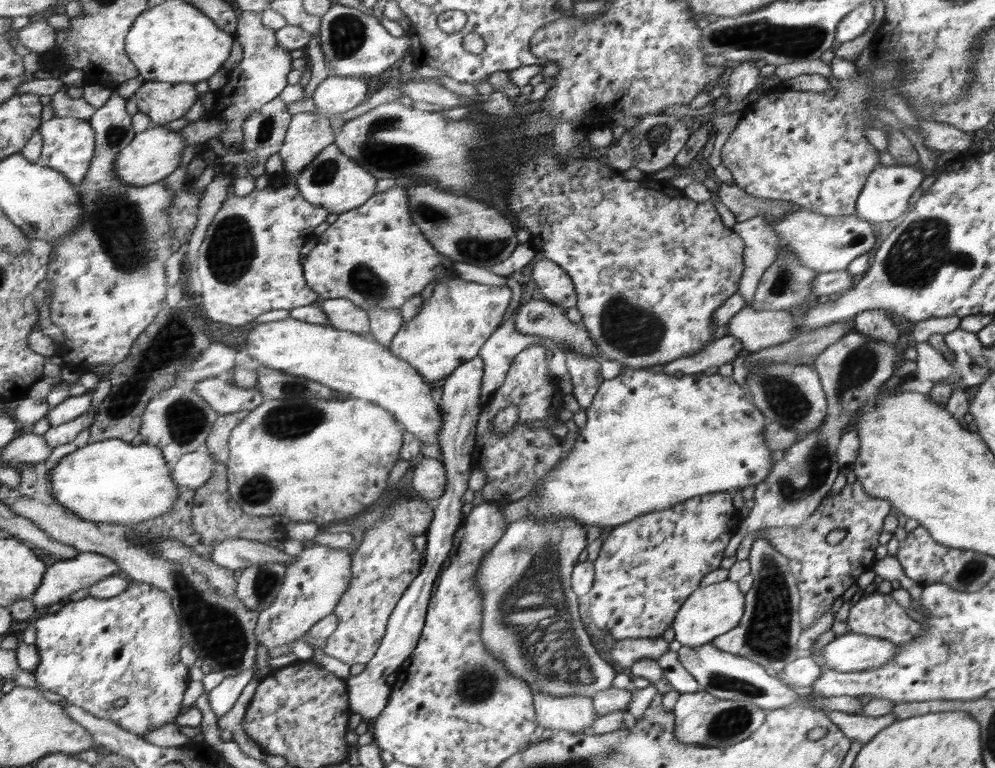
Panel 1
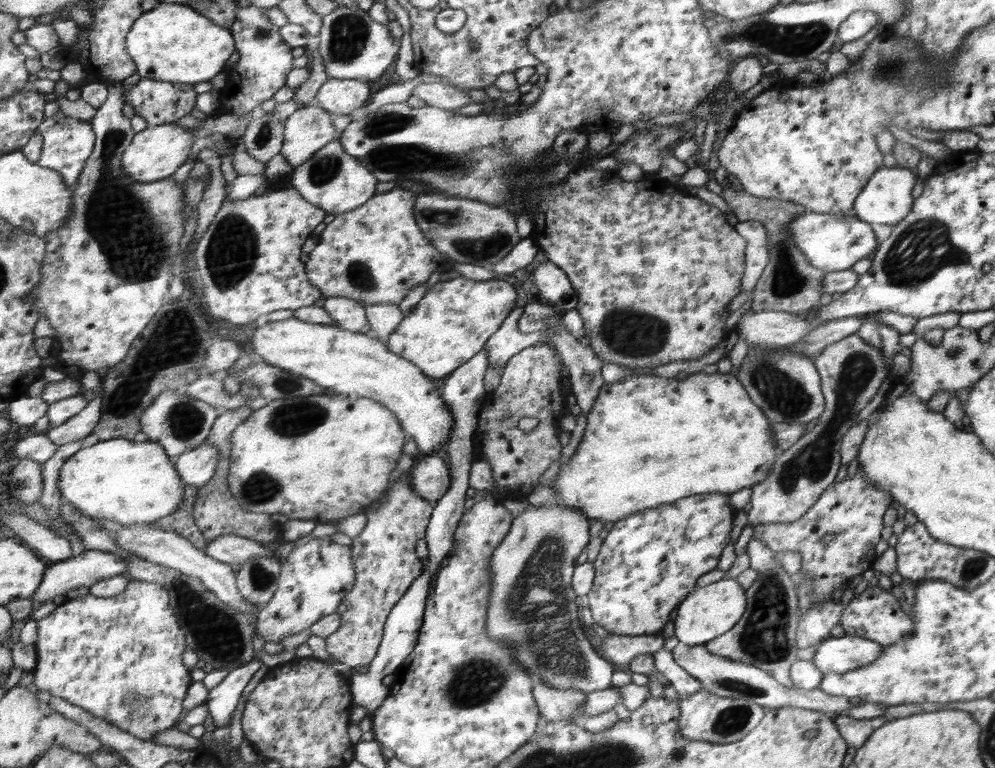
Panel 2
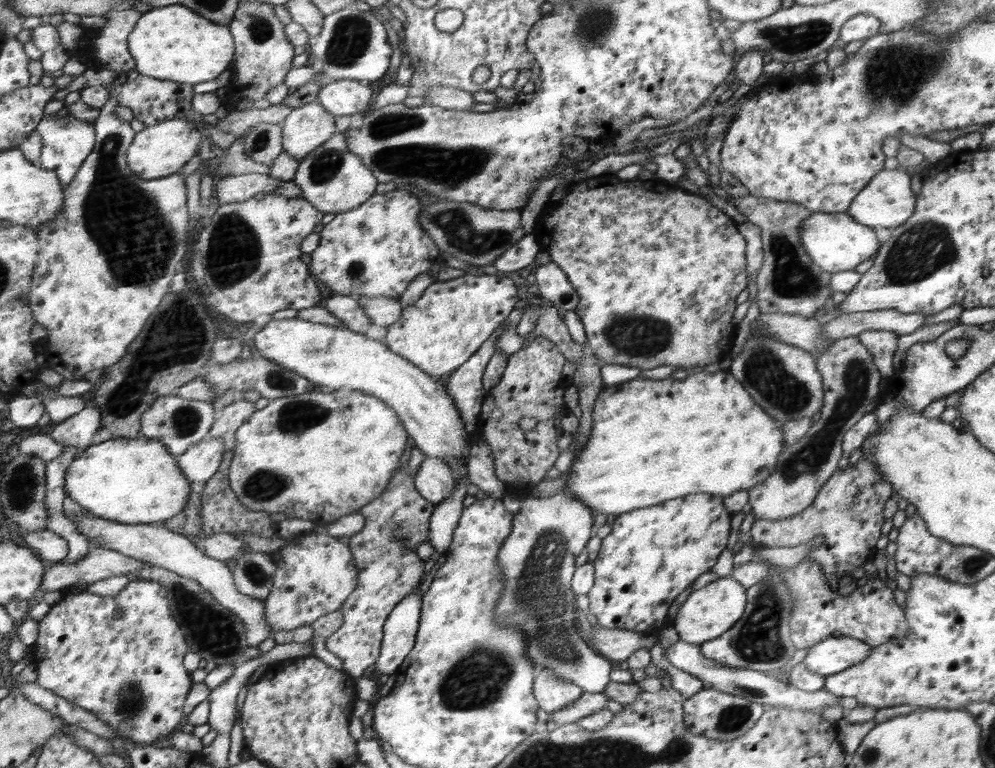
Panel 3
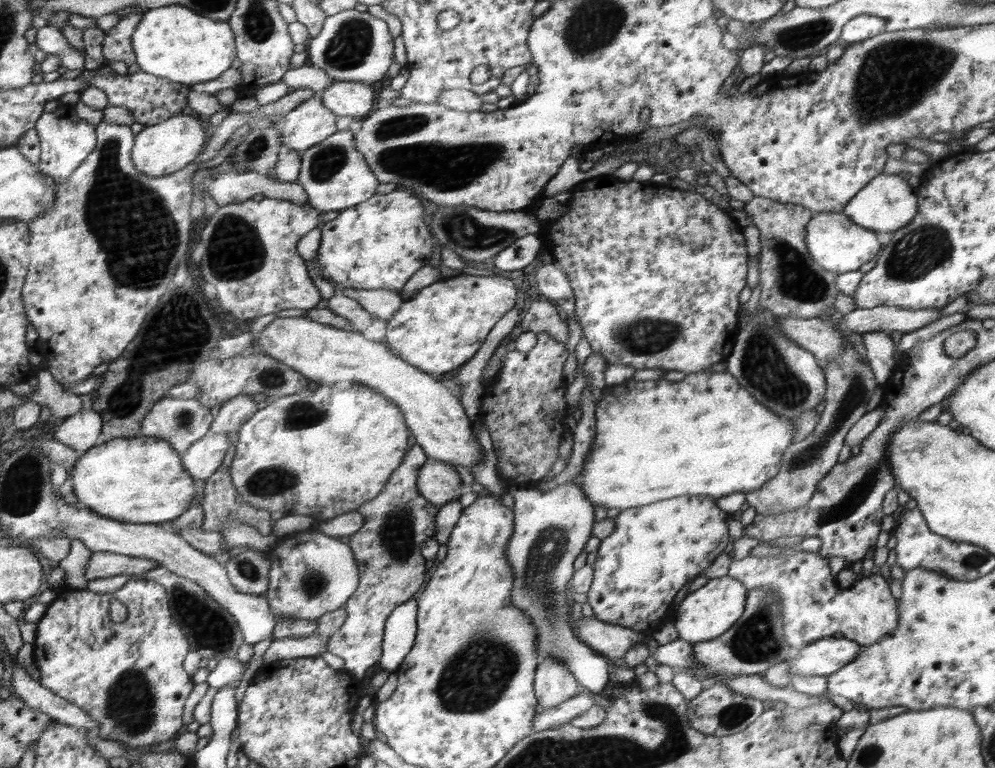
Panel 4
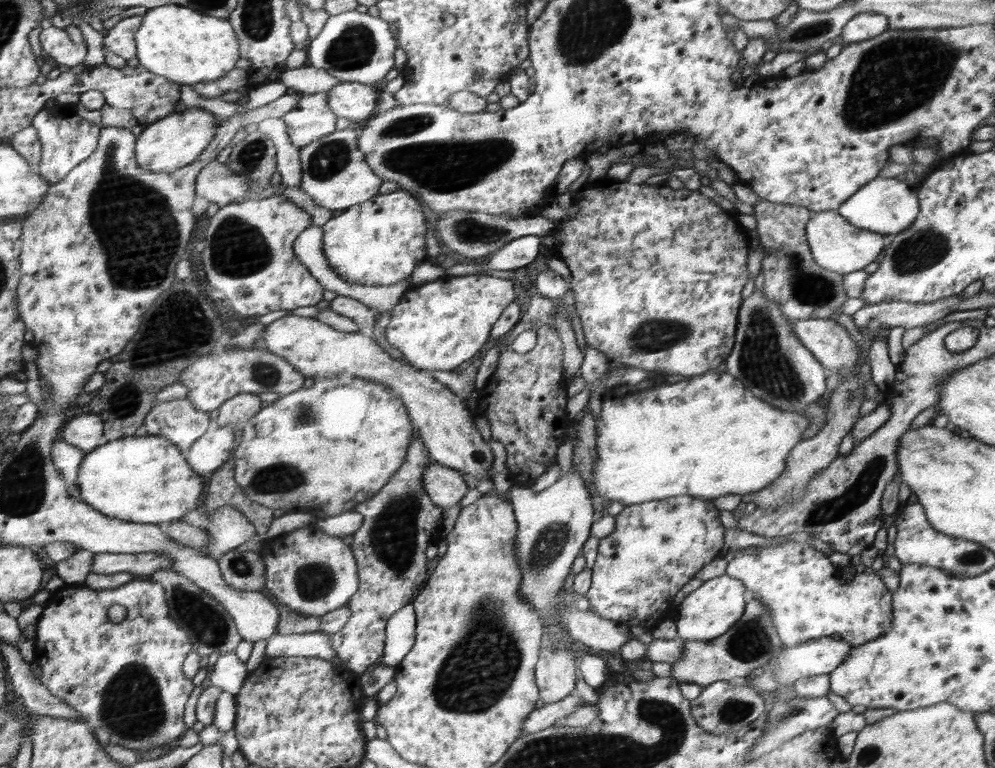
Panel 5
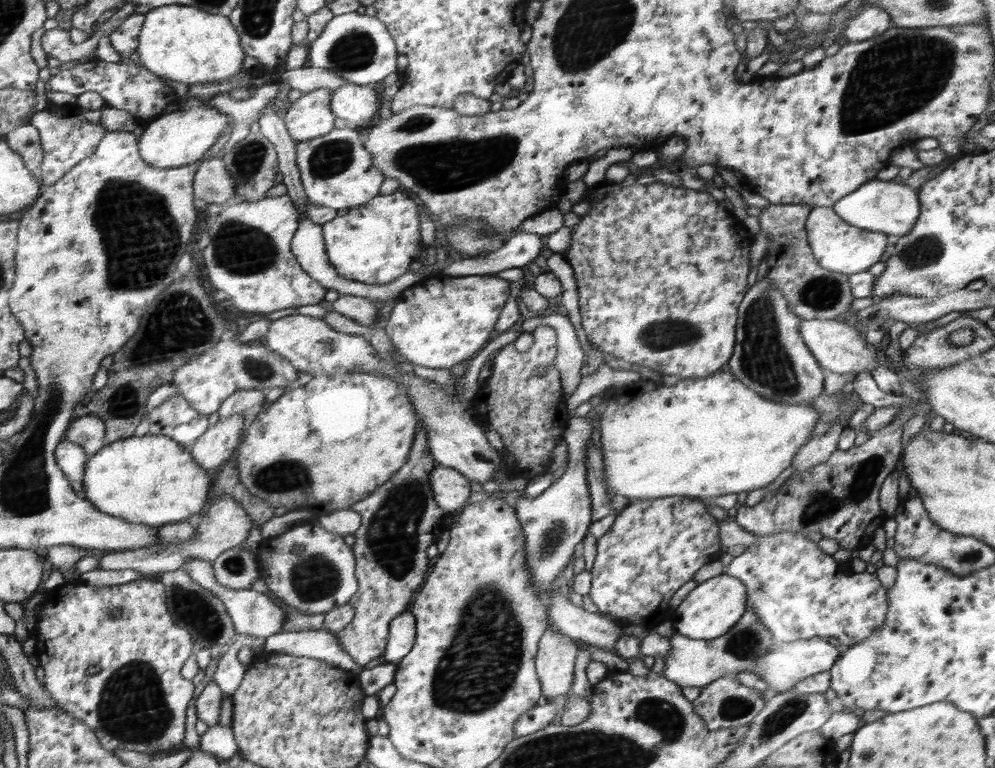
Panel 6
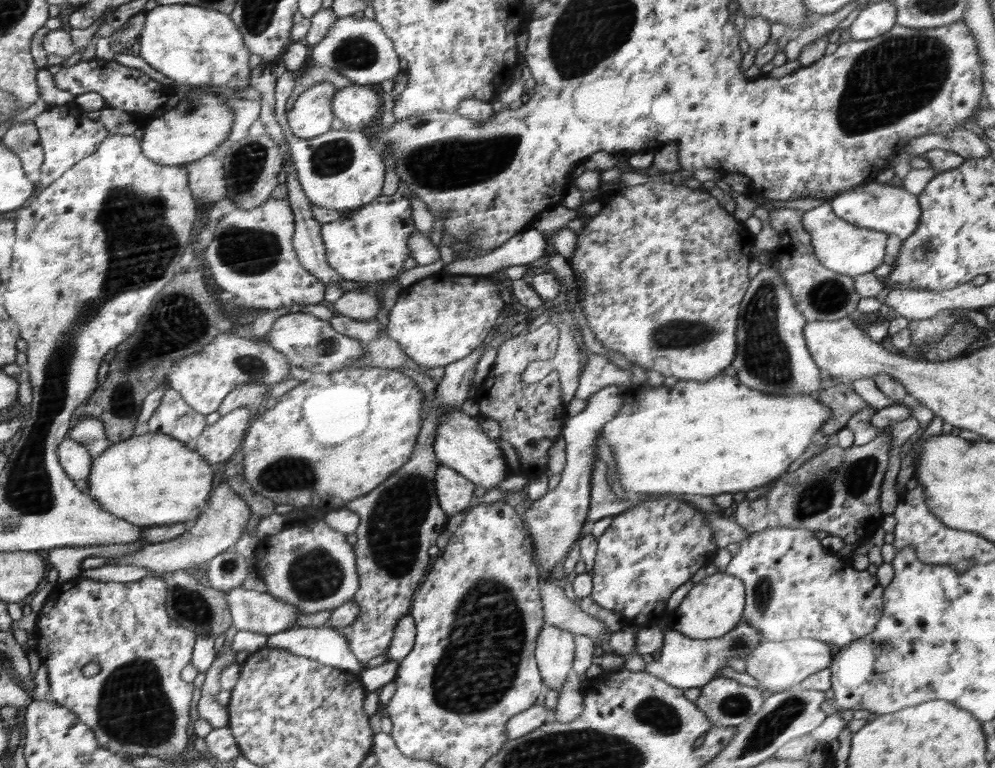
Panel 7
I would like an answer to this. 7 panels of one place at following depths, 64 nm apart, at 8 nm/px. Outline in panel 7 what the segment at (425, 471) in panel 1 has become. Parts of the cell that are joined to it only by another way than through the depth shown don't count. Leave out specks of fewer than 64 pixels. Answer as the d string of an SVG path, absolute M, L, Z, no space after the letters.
M444 465L436 470L434 486L437 487L442 510L451 515L466 512L476 490L476 486L465 475L458 474L453 468Z

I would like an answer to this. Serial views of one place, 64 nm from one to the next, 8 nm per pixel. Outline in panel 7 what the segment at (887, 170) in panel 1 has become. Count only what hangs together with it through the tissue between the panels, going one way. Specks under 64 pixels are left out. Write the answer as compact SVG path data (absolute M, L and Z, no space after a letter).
M872 180L843 193L838 193L838 196L829 202L829 205L833 207L834 214L846 219L846 222L874 230L882 230L888 234L896 234L900 240L912 237L918 225L921 224L921 203L916 194L910 194L910 191L904 188Z

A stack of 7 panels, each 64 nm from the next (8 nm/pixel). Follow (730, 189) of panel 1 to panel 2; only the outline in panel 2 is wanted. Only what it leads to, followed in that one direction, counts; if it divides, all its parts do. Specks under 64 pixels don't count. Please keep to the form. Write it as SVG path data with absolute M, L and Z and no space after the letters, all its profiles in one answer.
M723 189L720 196L727 202L732 213L738 221L758 220L765 224L769 232L769 252L770 260L766 265L756 288L753 290L751 309L754 311L774 311L782 310L790 313L803 313L812 310L814 306L820 305L822 282L827 272L813 267L806 258L805 253L794 242L793 235L790 234L788 226L790 222L799 218L801 214L808 211L801 204L785 201L782 199L762 198L754 196L744 190Z

